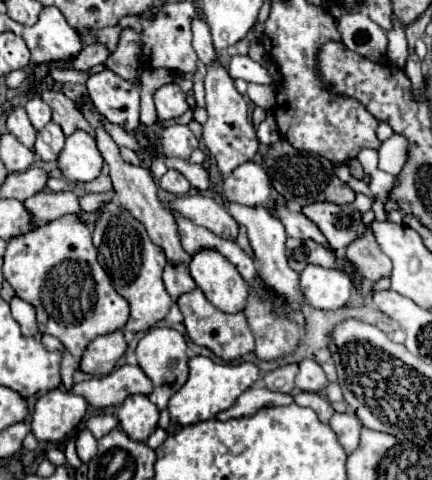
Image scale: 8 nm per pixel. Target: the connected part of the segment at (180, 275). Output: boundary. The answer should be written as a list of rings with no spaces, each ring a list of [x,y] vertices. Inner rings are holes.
[[[170,263],[164,269],[164,285],[174,301],[178,301],[180,295],[196,289],[196,283],[190,277],[190,273],[186,271],[186,267],[184,265],[170,265]]]

